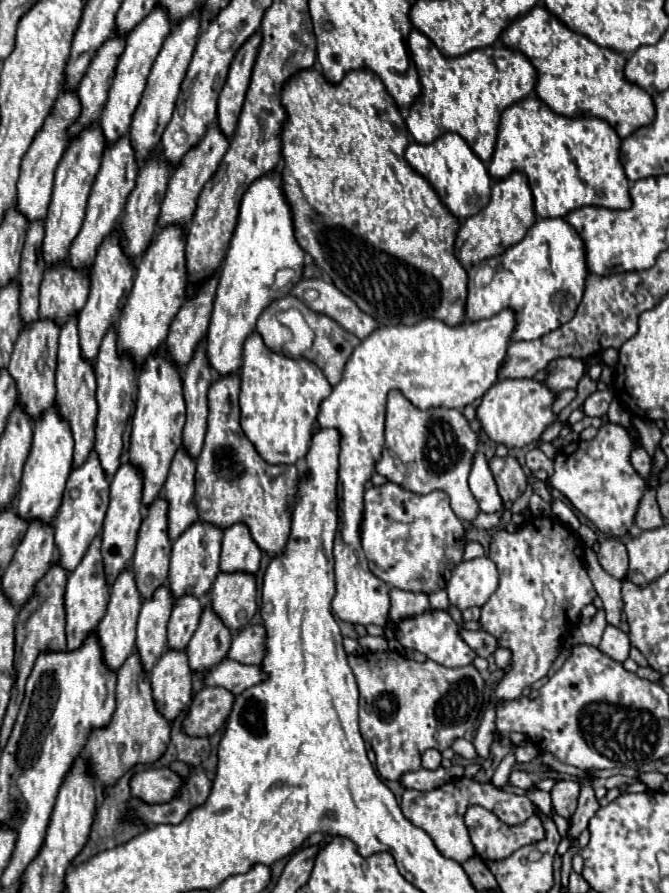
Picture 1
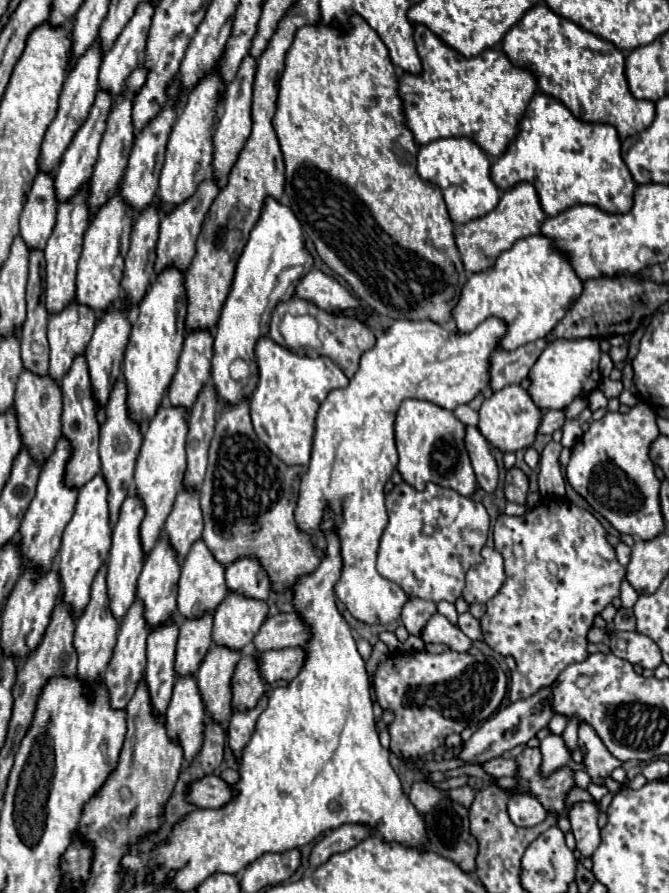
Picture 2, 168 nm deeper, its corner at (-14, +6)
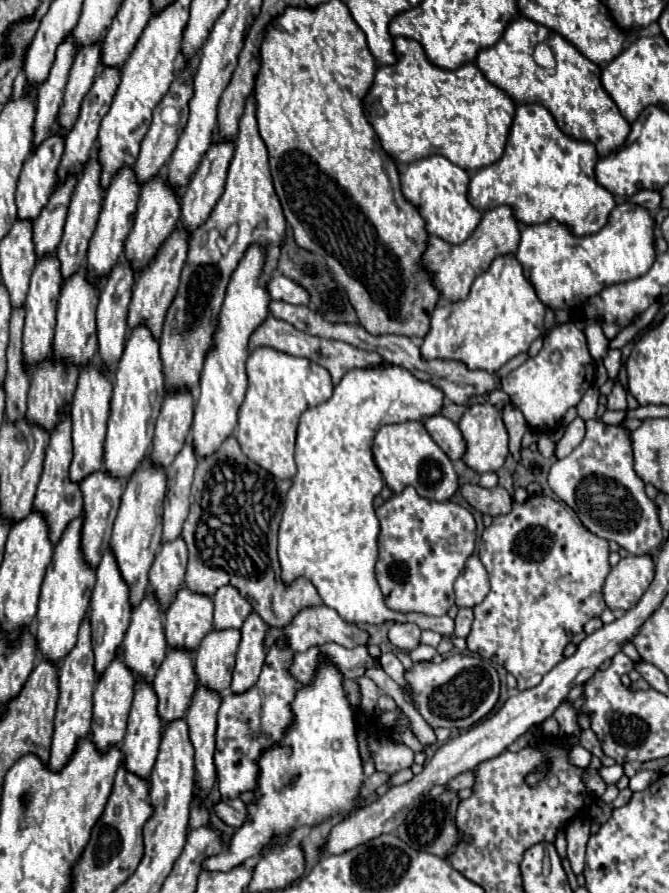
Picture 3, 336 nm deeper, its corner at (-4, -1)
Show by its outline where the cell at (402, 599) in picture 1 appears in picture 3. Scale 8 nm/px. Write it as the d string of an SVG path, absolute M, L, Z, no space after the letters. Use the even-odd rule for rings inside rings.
M395 622L389 630L389 642L403 652L411 652L413 648L419 646L419 634L421 634L421 630L417 628L417 624Z

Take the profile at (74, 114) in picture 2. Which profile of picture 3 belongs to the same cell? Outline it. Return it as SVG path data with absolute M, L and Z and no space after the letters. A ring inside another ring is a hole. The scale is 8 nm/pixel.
M53 130L53 134L27 158L15 194L19 220L37 220L49 202L57 186L57 166L63 156L63 142L65 140Z

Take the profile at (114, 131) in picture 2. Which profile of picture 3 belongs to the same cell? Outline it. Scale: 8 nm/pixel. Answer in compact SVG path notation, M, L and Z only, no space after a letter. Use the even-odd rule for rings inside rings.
M91 158L87 162L85 170L81 172L81 180L77 182L77 186L73 190L67 220L65 220L63 238L61 238L61 244L57 246L57 258L59 258L59 264L61 264L63 282L69 276L73 276L73 272L77 272L87 260L87 246L89 246L89 240L91 240L91 236L95 232L99 212L101 212L101 204L103 204L103 196L105 196L105 190L99 186L99 174L101 174L101 166L99 166L97 158Z

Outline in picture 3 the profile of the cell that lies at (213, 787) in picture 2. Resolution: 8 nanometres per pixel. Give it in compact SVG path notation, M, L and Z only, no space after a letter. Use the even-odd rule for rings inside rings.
M235 798L235 800L225 800L225 802L219 802L217 806L215 806L215 812L217 812L217 816L225 822L225 824L229 824L229 826L233 826L233 828L241 828L241 824L245 824L247 822L247 806L243 804L243 800L239 800L239 798Z

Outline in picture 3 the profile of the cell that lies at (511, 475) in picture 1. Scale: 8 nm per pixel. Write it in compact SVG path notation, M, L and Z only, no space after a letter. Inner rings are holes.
M465 484L461 488L463 498L481 514L489 514L489 516L501 516L501 514L509 514L511 512L511 504L513 498L507 494L505 488L481 488L475 484Z

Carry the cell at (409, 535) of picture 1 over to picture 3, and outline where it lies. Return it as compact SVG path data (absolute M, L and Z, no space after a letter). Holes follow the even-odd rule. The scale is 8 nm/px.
M409 486L377 508L377 518L381 522L381 542L375 576L387 608L403 614L447 614L455 604L453 582L461 574L465 560L475 550L477 536L471 512L453 502L421 498Z

